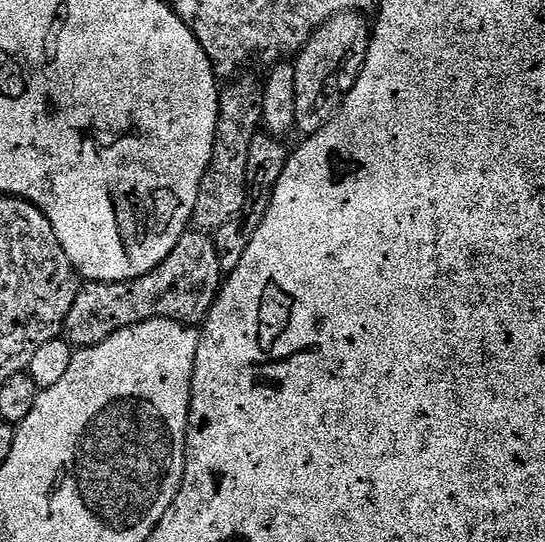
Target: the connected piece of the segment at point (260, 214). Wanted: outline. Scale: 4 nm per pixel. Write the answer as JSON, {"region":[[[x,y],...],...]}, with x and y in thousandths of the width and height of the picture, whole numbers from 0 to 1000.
{"region":[[[477,245],[462,253],[462,275],[455,275],[455,334],[448,386],[389,434],[396,452],[396,474],[404,474],[404,496],[409,504],[418,504],[433,496],[433,489],[440,489],[440,480],[448,476],[448,459],[455,459],[455,445],[462,445],[477,408],[484,408],[492,393],[492,378],[506,349],[506,334],[514,334],[514,319],[521,319],[528,284],[528,271],[517,264],[523,262],[516,255],[494,245]]]}

